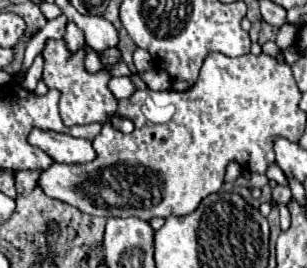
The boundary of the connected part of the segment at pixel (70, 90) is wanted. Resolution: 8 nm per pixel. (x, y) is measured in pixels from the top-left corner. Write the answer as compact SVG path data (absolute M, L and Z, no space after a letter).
M48 40L42 50L44 58L44 84L48 88L56 88L60 92L60 108L62 108L62 122L64 126L86 126L86 124L112 124L116 130L130 134L134 130L134 122L130 118L124 118L118 114L118 98L108 88L108 82L112 78L110 70L114 64L122 62L122 52L118 46L106 48L98 52L98 58L102 62L102 70L88 72L84 68L86 58L86 46L80 46L76 52L70 52L64 40Z

